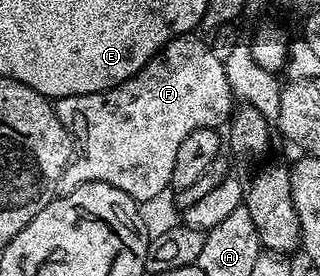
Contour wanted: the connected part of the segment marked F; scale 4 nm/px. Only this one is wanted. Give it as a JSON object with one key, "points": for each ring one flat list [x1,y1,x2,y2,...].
{"points":[[188,34,169,41,140,72,125,82,93,94,58,97,54,106,59,121,71,136,75,151,61,174,58,191,72,192,77,190,77,186,85,186,89,182,105,182,109,186,117,186,117,190,125,190,129,198,144,202,157,199,163,191,171,188,177,150,193,130,219,130,230,121,233,97,223,61,217,58,206,39,198,40,195,34]]}

